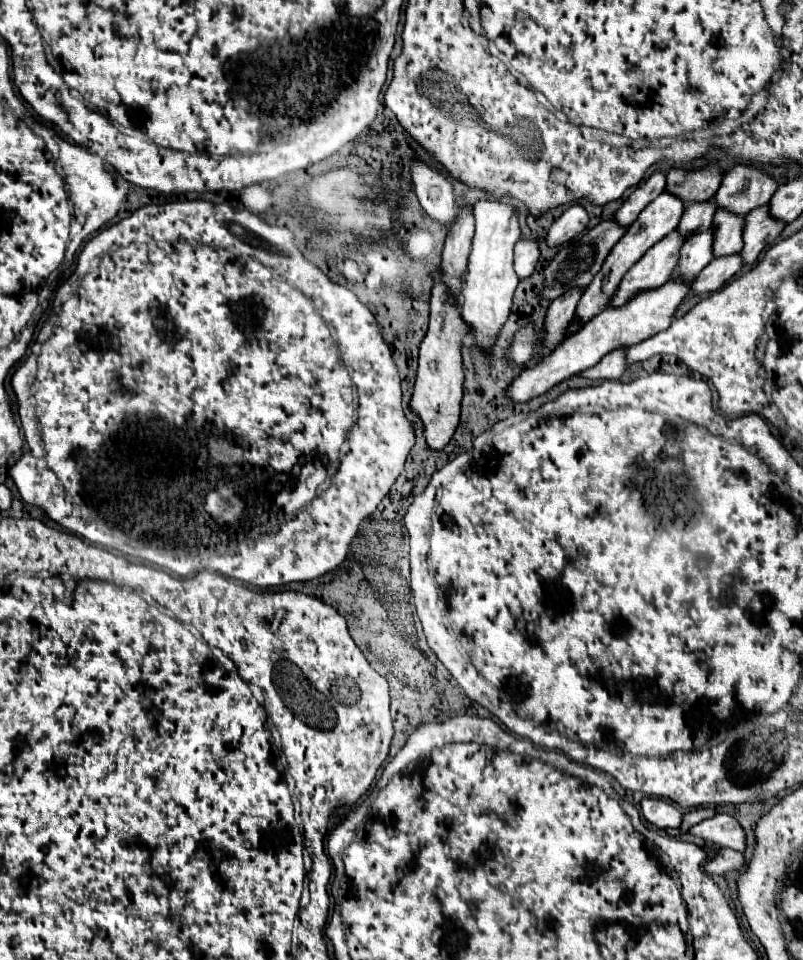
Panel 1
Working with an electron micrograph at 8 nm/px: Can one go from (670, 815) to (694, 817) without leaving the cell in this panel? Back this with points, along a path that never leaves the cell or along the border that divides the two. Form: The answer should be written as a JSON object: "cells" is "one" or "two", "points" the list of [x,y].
{"cells":"two","points":[[665,831],[669,828],[677,829],[678,827],[681,827],[681,824],[683,823],[683,816],[685,810]]}

